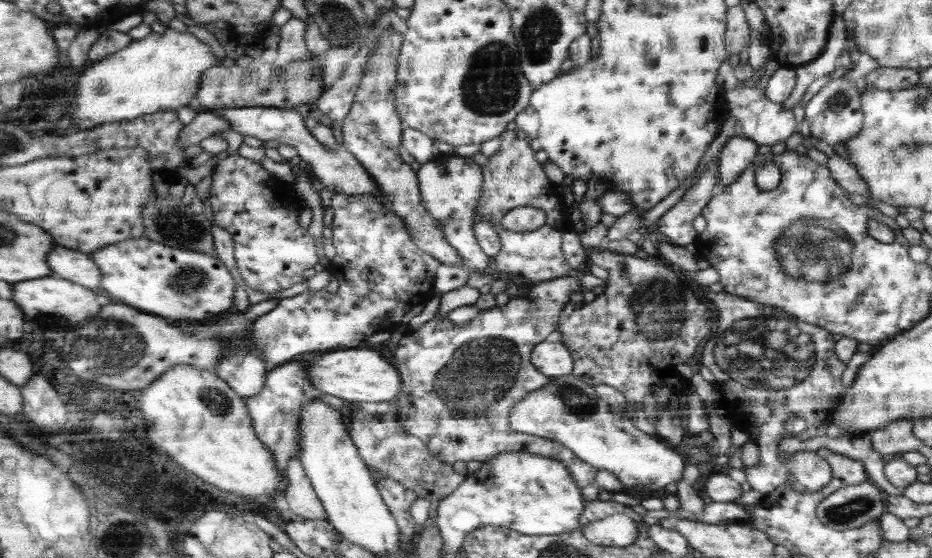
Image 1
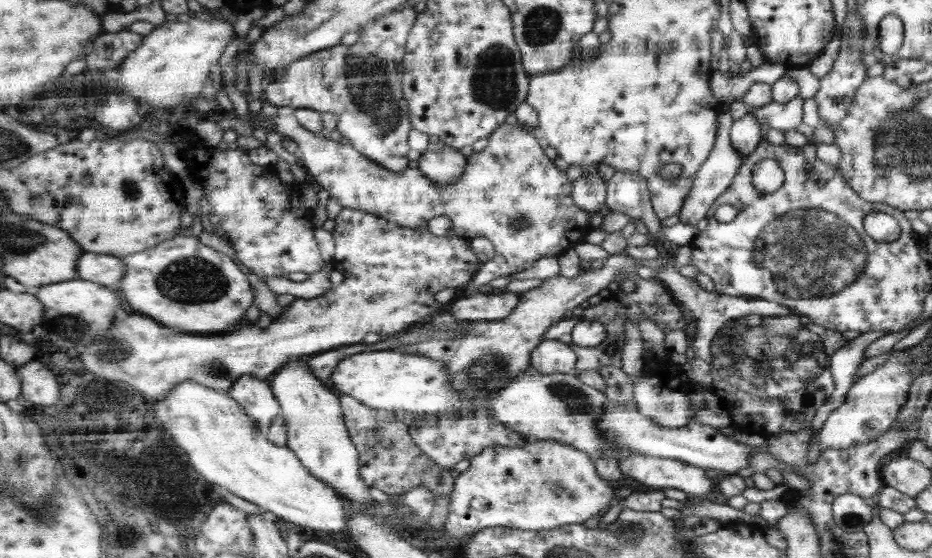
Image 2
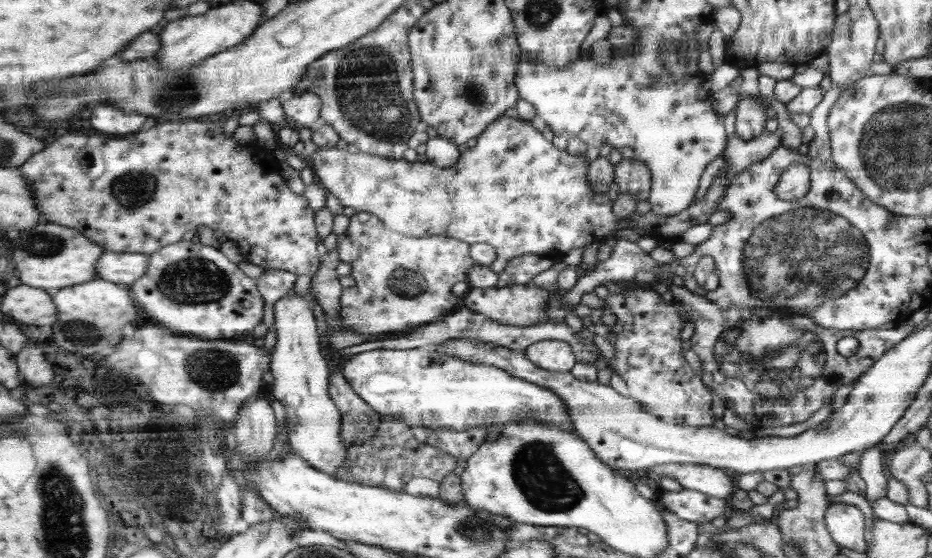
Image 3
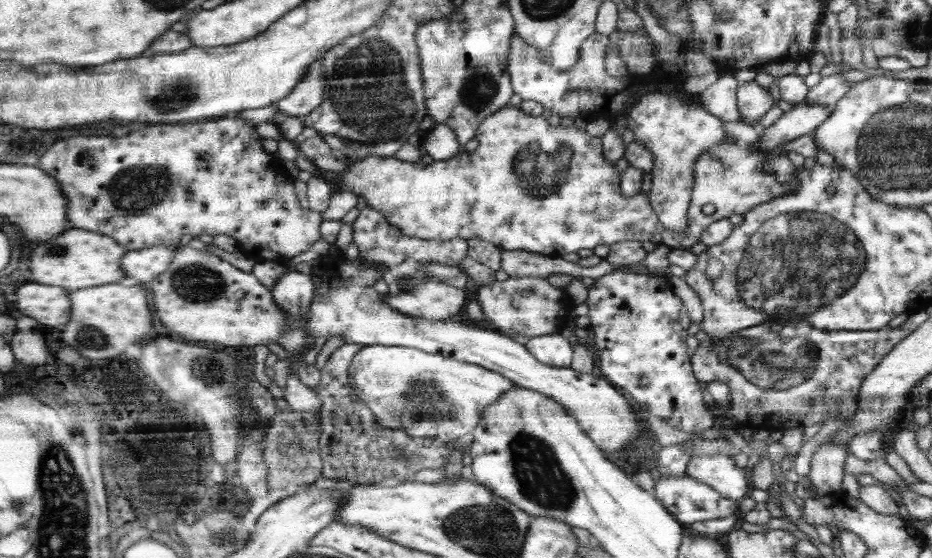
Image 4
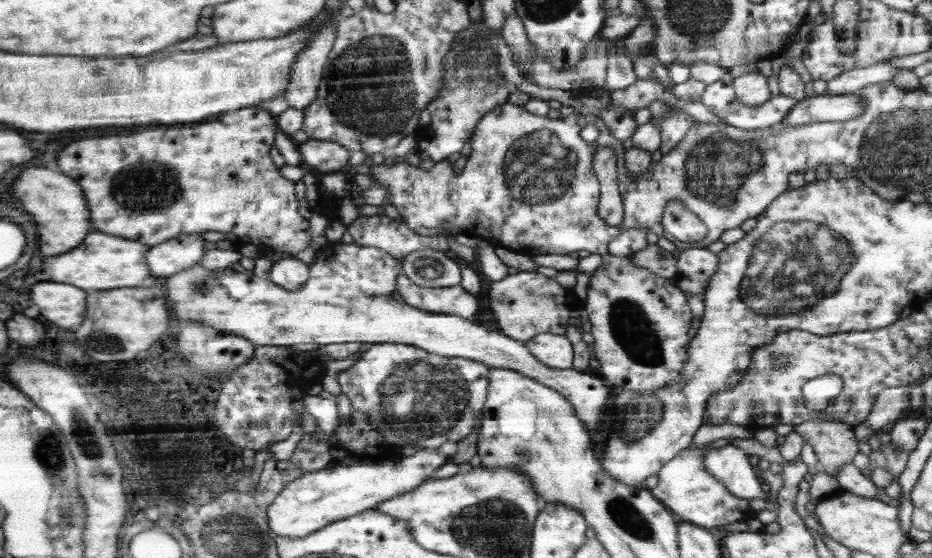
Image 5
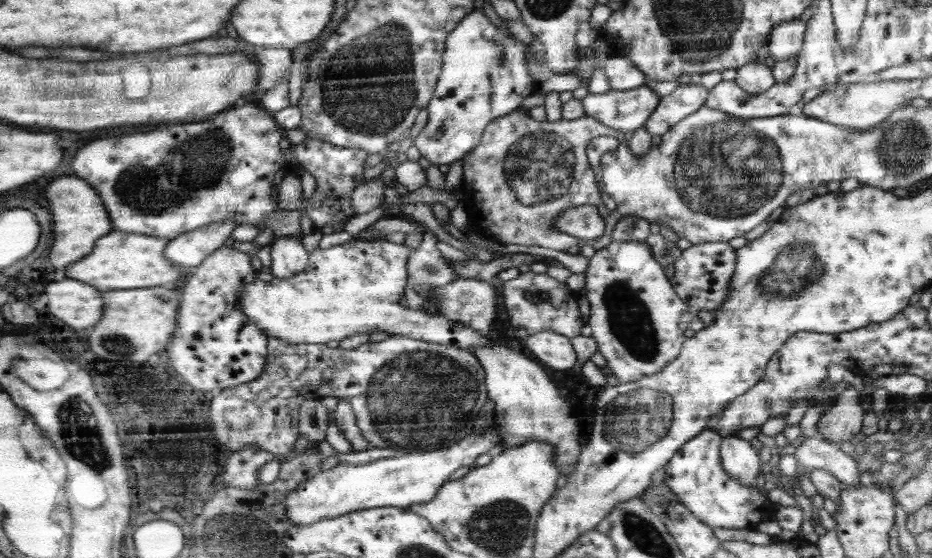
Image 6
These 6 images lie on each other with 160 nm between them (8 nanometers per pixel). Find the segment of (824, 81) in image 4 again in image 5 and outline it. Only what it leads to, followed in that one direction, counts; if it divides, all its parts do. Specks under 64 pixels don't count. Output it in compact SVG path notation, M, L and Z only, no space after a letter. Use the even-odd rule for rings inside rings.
M877 63L873 66L855 68L844 72L842 76L827 81L826 95L854 94L869 84L893 81L895 74L904 69L893 68L887 63Z

